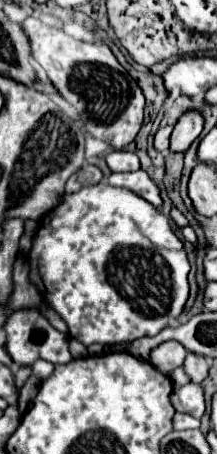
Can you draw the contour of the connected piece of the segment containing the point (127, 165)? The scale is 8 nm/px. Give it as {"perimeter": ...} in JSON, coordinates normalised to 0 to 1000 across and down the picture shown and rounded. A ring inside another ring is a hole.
{"perimeter":[[[516,333],[488,346],[488,359],[498,359],[507,377],[627,377],[627,372],[645,372],[636,346],[599,333]]]}

